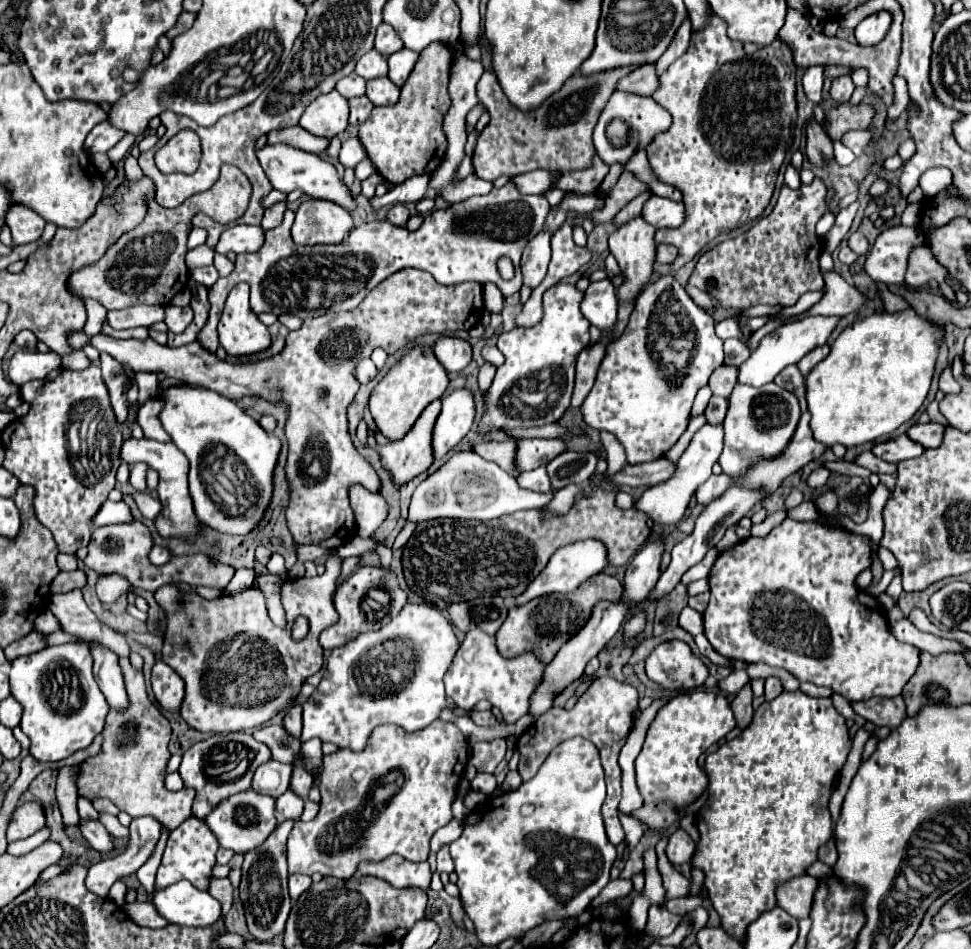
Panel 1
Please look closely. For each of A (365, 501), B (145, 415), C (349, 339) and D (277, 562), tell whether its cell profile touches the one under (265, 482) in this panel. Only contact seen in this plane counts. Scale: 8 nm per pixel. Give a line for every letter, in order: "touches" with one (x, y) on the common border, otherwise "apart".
A: apart
B: touches (160, 420)
C: touches (203, 387)
D: apart

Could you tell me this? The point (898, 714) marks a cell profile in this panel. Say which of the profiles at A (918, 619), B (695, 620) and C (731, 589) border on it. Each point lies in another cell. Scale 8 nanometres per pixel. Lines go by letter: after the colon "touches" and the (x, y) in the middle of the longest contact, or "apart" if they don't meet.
A: apart
B: apart
C: touches (875, 697)

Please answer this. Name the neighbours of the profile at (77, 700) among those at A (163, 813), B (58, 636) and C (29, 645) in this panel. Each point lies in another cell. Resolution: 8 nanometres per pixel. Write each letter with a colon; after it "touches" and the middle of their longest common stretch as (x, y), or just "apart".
A: touches (105, 721)
B: touches (64, 643)
C: touches (27, 654)

